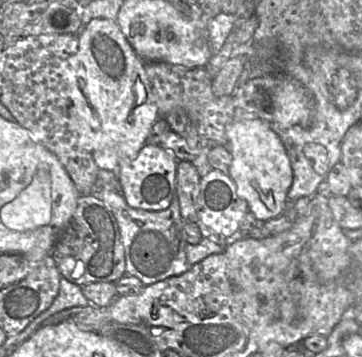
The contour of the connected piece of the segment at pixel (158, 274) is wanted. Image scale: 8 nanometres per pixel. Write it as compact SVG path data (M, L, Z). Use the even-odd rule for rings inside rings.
M119 167L114 170L100 169L95 182L95 196L102 200L113 213L125 250L126 274L135 276L145 285L162 281L186 272L192 265L187 261L184 237L184 221L180 214L177 189L171 204L162 211L147 211L130 207L124 196L113 191L107 183L119 177Z

